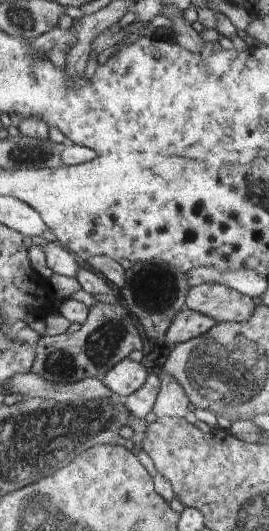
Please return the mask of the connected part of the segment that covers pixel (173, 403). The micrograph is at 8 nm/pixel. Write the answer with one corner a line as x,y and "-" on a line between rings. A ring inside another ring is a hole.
163,370
160,374
161,388
154,406
154,414
157,418
169,417
182,419
187,416
189,410
189,398
178,380

